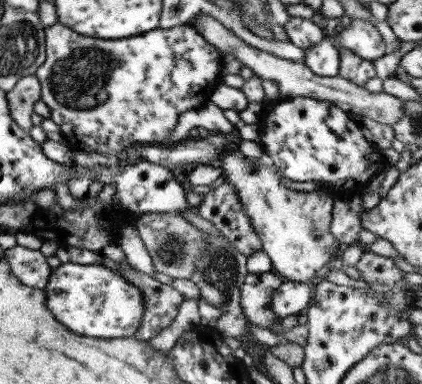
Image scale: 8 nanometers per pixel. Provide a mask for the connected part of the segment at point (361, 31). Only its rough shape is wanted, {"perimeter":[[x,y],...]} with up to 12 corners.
{"perimeter":[[353,19],[351,30],[328,31],[334,46],[374,61],[387,52],[368,20]]}

